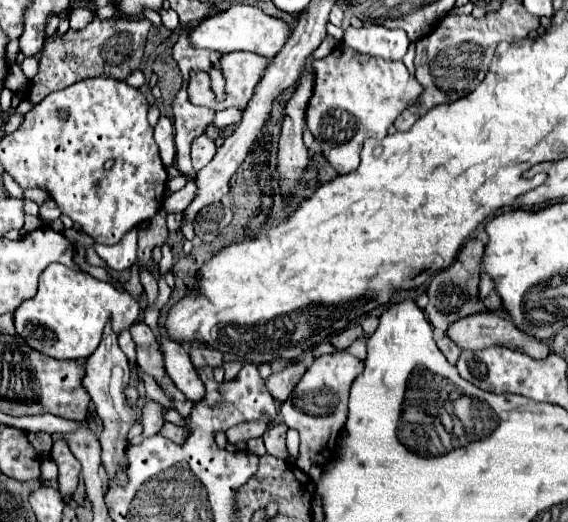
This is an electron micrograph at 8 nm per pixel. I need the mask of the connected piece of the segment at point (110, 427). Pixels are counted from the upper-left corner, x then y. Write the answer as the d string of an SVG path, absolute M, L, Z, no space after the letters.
M106 325L102 341L98 345L98 349L86 359L84 363L84 377L82 377L82 387L90 393L94 405L96 405L96 415L104 425L104 431L100 433L100 445L102 445L102 463L108 471L108 477L118 475L120 481L124 481L124 451L128 447L126 443L126 433L128 429L136 423L136 413L128 407L126 403L126 395L124 389L128 387L130 381L130 367L128 367L128 357L124 355L124 351L118 345L118 335L114 333L114 329L110 329L110 325Z

